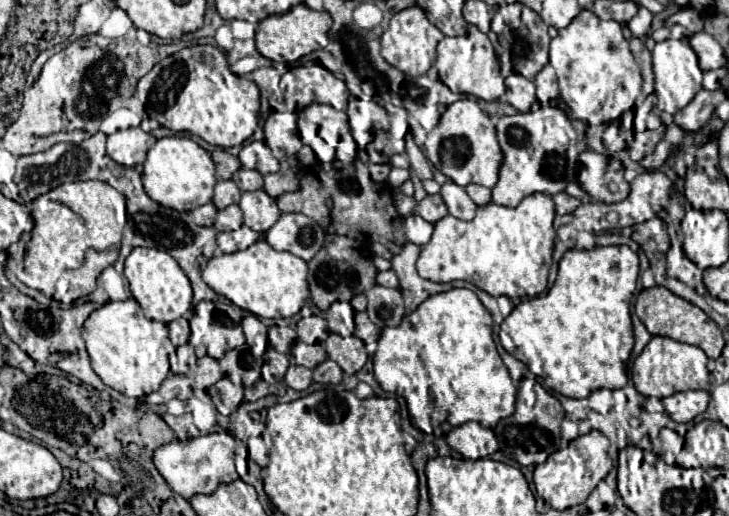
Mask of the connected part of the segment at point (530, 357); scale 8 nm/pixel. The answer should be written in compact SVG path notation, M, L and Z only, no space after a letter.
M597 246L593 250L569 250L569 252L565 252L565 256L559 262L557 280L555 280L553 288L547 292L547 296L538 296L522 301L503 320L501 330L499 330L501 346L511 356L521 360L535 376L539 376L545 382L545 388L549 388L549 390L553 390L557 394L563 394L563 396L569 396L569 398L587 398L593 390L599 390L599 388L609 388L609 390L623 388L627 384L625 364L627 364L629 354L633 350L633 324L631 324L631 314L629 314L629 302L631 302L631 296L633 296L633 290L635 290L635 284L637 284L637 276L639 276L639 258L637 258L637 254L629 246L603 246L603 248Z

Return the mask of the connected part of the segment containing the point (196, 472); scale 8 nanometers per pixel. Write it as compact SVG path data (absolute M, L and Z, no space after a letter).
M215 432L207 436L197 436L185 442L169 442L155 450L155 466L161 472L161 476L167 480L169 488L189 500L195 494L213 494L219 484L227 484L237 480L235 464L235 438L229 432Z

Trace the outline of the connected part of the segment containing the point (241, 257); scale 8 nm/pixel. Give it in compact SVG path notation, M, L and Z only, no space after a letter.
M259 238L243 252L213 256L203 270L203 280L217 294L259 318L295 316L309 298L307 262L291 252L277 252L265 238Z

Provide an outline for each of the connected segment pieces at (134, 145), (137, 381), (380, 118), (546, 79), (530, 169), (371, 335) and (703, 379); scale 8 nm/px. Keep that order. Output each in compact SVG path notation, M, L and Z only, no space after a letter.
M141 128L117 130L107 136L107 154L121 166L137 166L143 164L145 154L151 146L151 134Z
M135 298L121 302L107 302L97 308L83 324L83 340L91 358L95 374L113 390L141 398L159 390L161 382L169 374L169 356L165 350L167 326L143 316Z
M351 96L347 116L349 116L351 134L359 144L359 148L365 148L373 140L375 130L389 130L387 112L375 102L365 102Z
M547 64L537 76L535 76L535 86L537 86L537 98L543 106L549 106L559 98L559 88L557 88L557 76L551 64Z
M539 108L539 110L529 110L523 114L519 112L515 116L501 116L497 120L497 140L503 150L503 160L499 164L499 180L495 188L491 190L495 204L515 208L525 196L535 192L553 196L563 192L565 186L577 178L577 156L579 156L579 150L575 146L577 136L569 118L565 116L561 108Z
M355 312L355 336L359 336L365 342L365 346L369 346L371 352L377 346L379 332L381 330L367 318L365 312Z
M653 336L633 364L633 382L643 396L665 398L683 390L709 390L707 354L691 344L683 344L665 336Z

